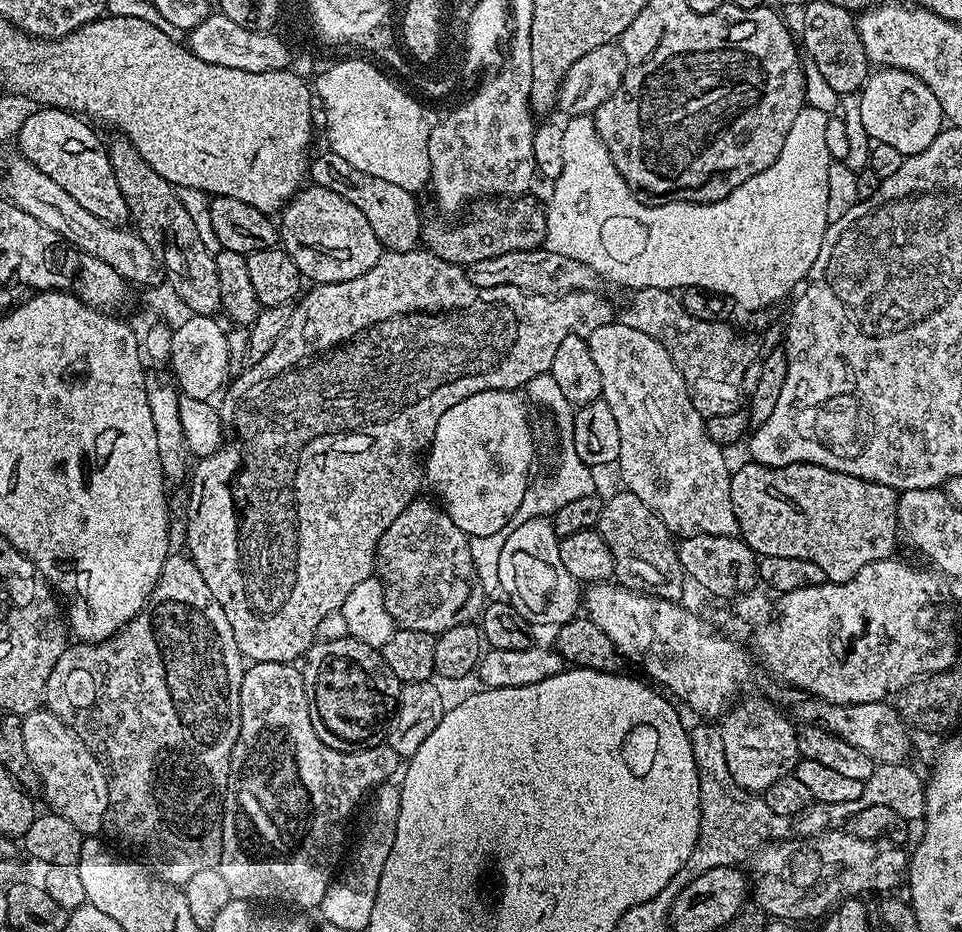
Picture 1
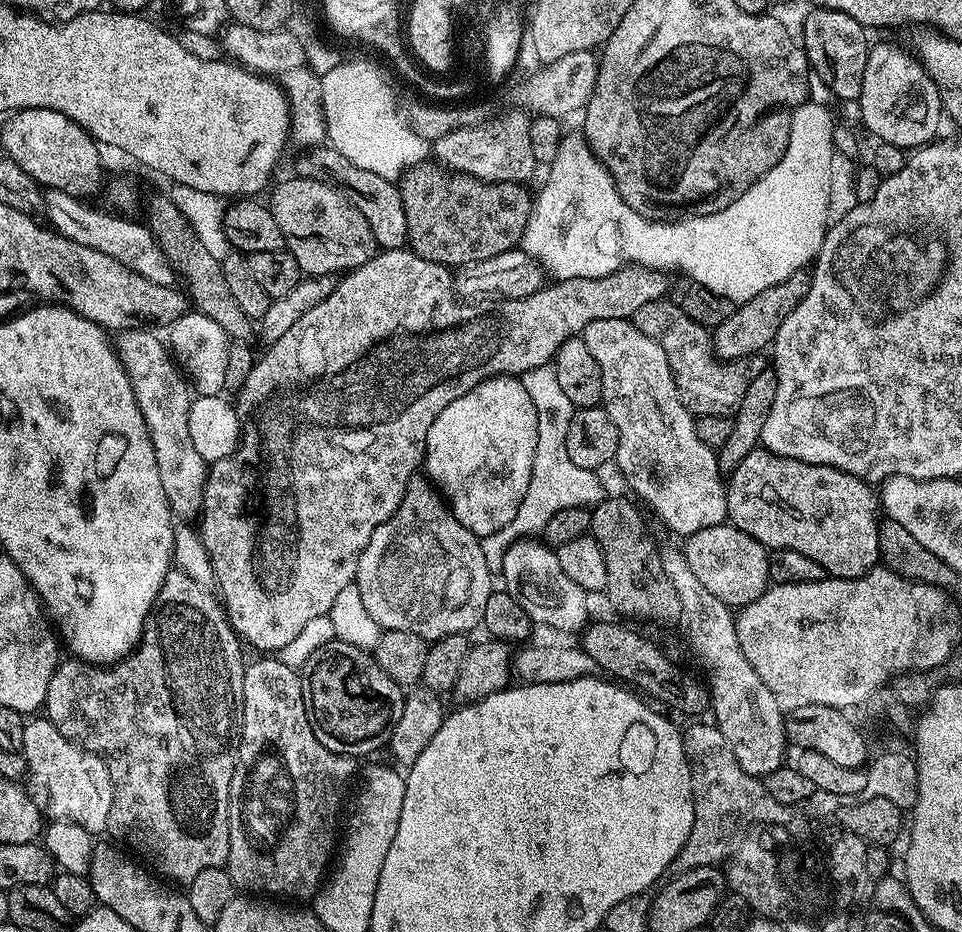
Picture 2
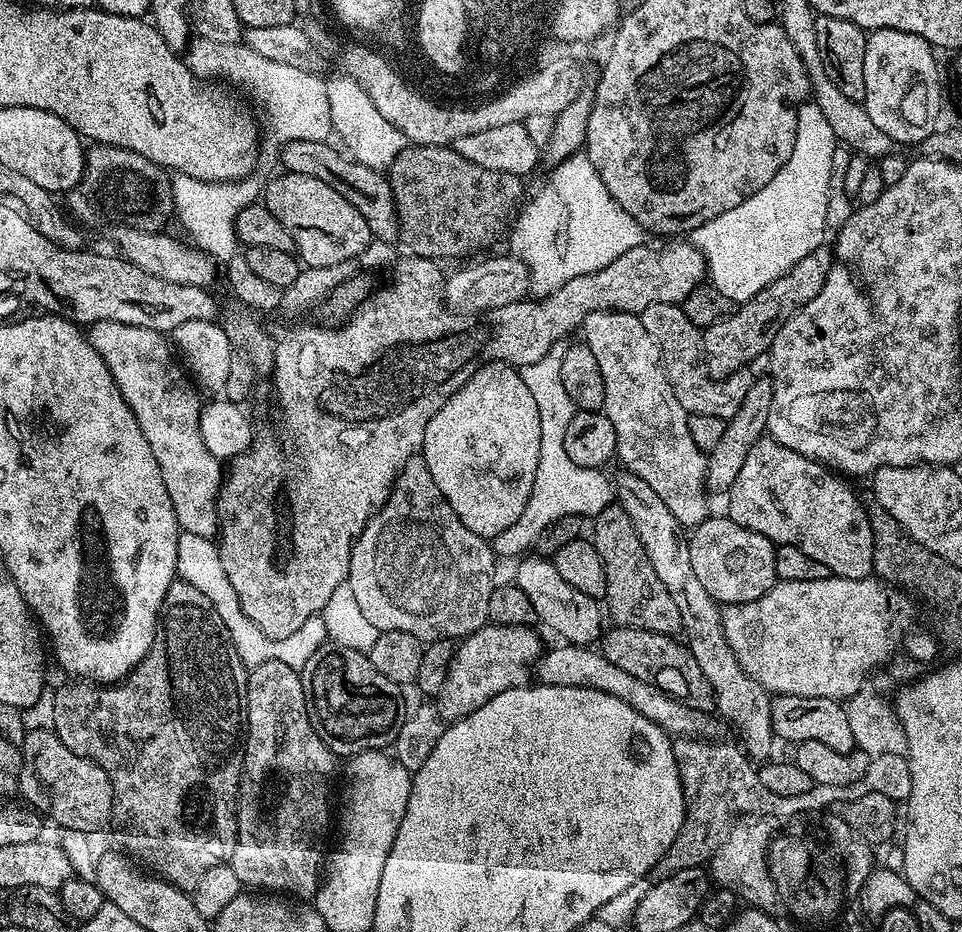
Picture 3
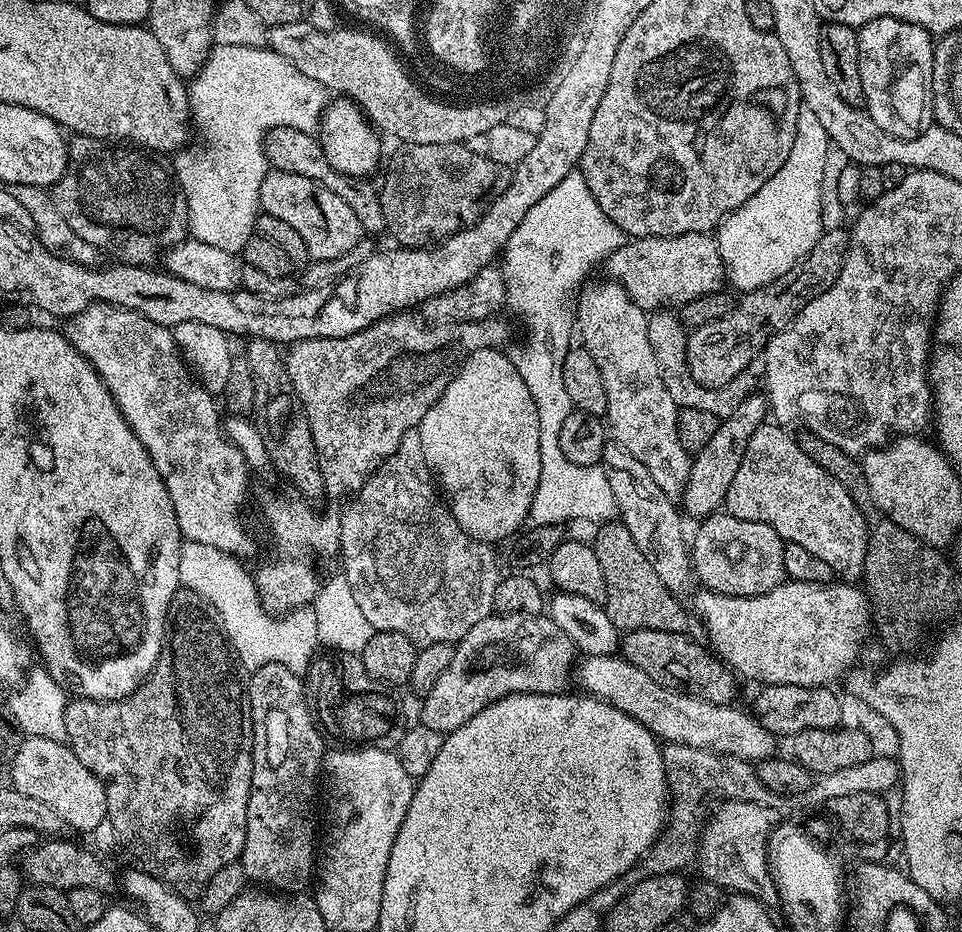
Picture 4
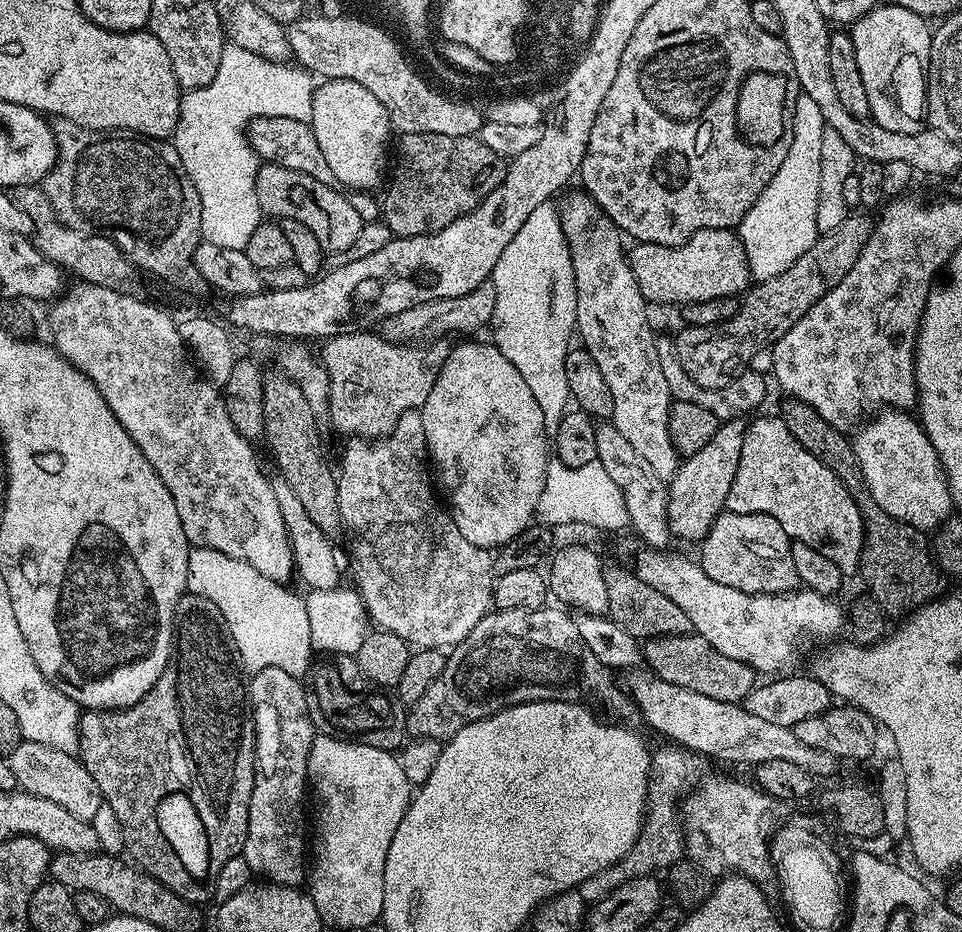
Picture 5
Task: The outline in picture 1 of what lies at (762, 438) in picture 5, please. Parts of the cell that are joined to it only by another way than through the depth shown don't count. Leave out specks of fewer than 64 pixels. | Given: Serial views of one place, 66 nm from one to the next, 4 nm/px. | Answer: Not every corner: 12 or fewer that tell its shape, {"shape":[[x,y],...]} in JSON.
{"shape":[[817,464],[732,472],[738,535],[825,581],[897,555],[897,489]]}

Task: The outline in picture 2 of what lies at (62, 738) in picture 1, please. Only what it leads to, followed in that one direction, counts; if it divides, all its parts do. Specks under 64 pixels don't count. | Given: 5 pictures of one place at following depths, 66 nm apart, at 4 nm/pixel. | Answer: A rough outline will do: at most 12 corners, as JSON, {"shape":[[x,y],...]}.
{"shape":[[46,718],[25,723],[26,791],[41,817],[107,829],[102,758]]}

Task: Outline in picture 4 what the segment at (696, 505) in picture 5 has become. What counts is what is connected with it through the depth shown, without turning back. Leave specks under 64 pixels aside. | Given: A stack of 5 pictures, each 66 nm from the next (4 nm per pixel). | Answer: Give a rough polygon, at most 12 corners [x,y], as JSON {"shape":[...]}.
{"shape":[[757,390],[692,456],[682,508],[719,513],[754,430],[769,416]]}

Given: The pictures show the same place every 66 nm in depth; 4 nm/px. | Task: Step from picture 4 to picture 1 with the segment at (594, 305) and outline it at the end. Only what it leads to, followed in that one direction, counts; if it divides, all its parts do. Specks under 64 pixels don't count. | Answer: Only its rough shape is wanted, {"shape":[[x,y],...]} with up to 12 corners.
{"shape":[[650,334],[586,339],[618,469],[672,532],[737,535],[725,449]]}

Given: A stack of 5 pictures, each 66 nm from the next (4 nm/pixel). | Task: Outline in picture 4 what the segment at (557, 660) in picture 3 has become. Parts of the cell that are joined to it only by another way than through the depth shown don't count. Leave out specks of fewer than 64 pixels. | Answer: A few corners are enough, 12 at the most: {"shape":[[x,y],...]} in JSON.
{"shape":[[623,655],[584,656],[587,695],[661,742],[749,762],[777,737],[749,711],[690,696]]}

